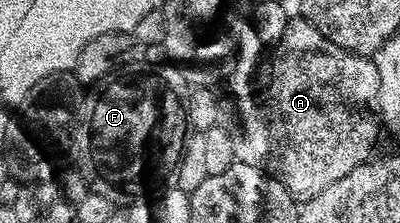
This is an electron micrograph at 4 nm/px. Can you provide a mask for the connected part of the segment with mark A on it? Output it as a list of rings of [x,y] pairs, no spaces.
[[[294,17],[287,24],[287,32],[278,40],[273,54],[273,75],[265,91],[252,96],[241,96],[223,110],[223,125],[231,136],[231,148],[235,148],[237,161],[251,164],[264,174],[283,184],[285,191],[298,203],[304,204],[323,188],[343,180],[362,162],[370,161],[373,145],[377,142],[379,114],[375,109],[379,96],[379,72],[372,57],[353,54],[339,48],[319,28],[303,17]]]

